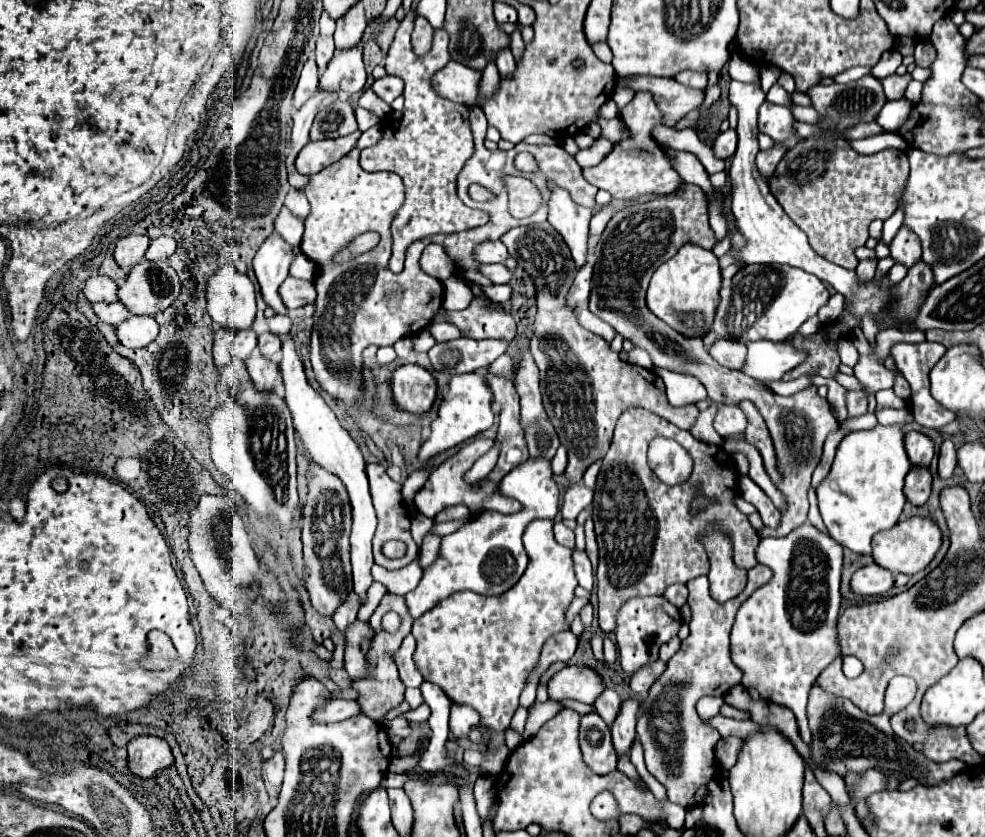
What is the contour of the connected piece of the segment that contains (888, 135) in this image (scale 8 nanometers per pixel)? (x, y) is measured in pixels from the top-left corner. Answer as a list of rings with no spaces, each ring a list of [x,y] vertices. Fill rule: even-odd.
[[[885,132],[885,134],[875,134],[875,136],[867,136],[861,140],[849,140],[851,148],[861,154],[861,156],[873,156],[877,152],[883,152],[887,148],[895,148],[895,150],[909,150],[909,144],[905,144],[905,140],[901,140],[901,136],[895,136],[893,132]]]

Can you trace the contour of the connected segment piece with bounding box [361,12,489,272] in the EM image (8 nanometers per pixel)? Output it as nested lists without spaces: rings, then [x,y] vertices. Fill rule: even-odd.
[[[409,12],[387,52],[385,70],[387,74],[399,76],[405,82],[405,108],[399,114],[391,114],[381,126],[381,140],[361,150],[361,168],[367,172],[389,170],[403,178],[405,184],[405,204],[397,212],[391,224],[393,234],[393,262],[389,262],[391,272],[401,272],[404,268],[405,252],[407,248],[433,234],[453,234],[483,226],[489,221],[489,214],[481,210],[467,208],[455,190],[457,174],[463,170],[465,162],[473,156],[473,136],[467,122],[469,108],[463,104],[455,104],[443,96],[439,96],[431,84],[433,76],[445,68],[451,60],[447,52],[449,34],[445,30],[435,30],[433,46],[425,56],[417,56],[411,46],[411,30],[413,30],[413,16]]]

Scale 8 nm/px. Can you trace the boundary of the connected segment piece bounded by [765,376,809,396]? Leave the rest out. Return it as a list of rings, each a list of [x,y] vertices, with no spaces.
[[[801,376],[793,382],[785,382],[785,380],[773,380],[773,382],[765,382],[775,394],[781,394],[781,396],[789,396],[789,394],[795,394],[803,388],[809,386],[809,376]]]

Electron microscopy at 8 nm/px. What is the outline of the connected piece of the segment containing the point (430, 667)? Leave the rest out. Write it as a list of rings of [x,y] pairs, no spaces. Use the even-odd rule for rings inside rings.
[[[533,520],[525,528],[522,541],[529,562],[525,574],[511,590],[499,596],[481,596],[471,590],[455,592],[437,602],[421,616],[421,620],[415,620],[411,630],[417,640],[413,660],[423,680],[445,690],[451,702],[477,710],[481,716],[479,724],[491,732],[503,732],[511,724],[511,718],[519,706],[519,694],[527,682],[527,674],[537,664],[543,642],[551,634],[565,630],[565,610],[573,600],[573,590],[577,586],[573,572],[573,550],[555,542],[553,520]]]

